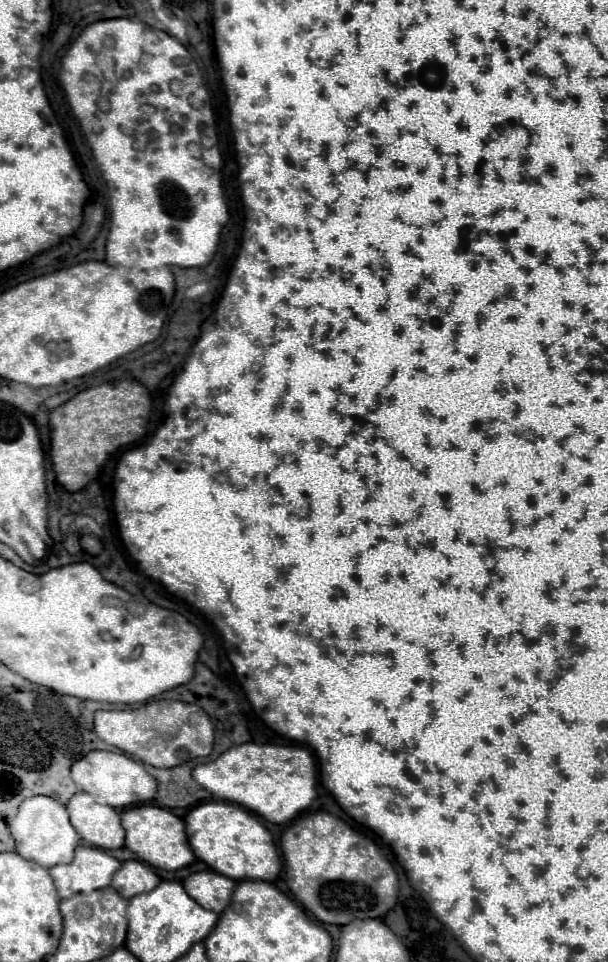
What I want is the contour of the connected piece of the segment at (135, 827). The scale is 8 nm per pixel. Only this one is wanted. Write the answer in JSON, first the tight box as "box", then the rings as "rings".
{"box":[122,805,194,871],"rings":[[[138,805],[122,811],[122,827],[126,829],[126,847],[136,853],[142,861],[150,863],[156,869],[174,871],[190,865],[194,861],[194,853],[190,851],[184,821],[172,815],[168,809],[158,805]]]}

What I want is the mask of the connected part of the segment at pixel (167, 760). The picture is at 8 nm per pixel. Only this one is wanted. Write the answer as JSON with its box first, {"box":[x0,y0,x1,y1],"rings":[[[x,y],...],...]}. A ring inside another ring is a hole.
{"box":[94,701,214,767],"rings":[[[152,701],[138,709],[96,711],[94,731],[108,745],[152,767],[176,767],[194,757],[206,757],[214,745],[214,727],[210,717],[202,707],[182,701]]]}

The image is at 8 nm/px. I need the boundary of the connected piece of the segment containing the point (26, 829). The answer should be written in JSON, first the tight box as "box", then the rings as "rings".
{"box":[7,795,80,873],"rings":[[[46,795],[26,799],[22,803],[22,807],[18,809],[16,817],[8,819],[7,825],[8,832],[10,832],[15,842],[13,851],[24,859],[36,861],[38,865],[48,869],[48,873],[54,865],[70,863],[70,859],[74,859],[74,849],[80,843],[80,837],[78,837],[76,829],[70,825],[66,807],[62,803],[58,803],[56,799],[46,797]]]}

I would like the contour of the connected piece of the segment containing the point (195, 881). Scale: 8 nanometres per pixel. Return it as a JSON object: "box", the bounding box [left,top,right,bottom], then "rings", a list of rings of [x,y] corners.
{"box":[182,871,236,915],"rings":[[[200,871],[186,877],[182,885],[186,887],[186,893],[198,905],[220,915],[230,903],[230,895],[236,881],[226,879],[224,875],[218,875],[216,871]]]}

